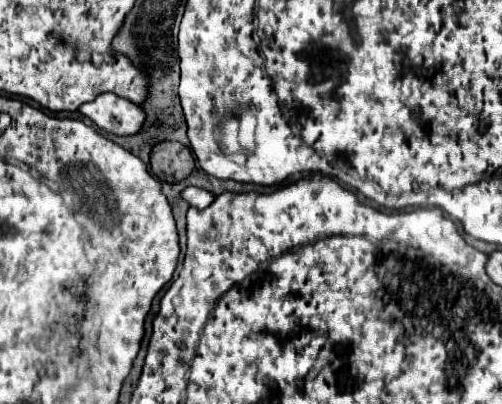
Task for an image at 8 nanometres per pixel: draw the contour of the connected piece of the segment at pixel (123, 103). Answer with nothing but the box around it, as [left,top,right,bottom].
[79,93,145,135]

